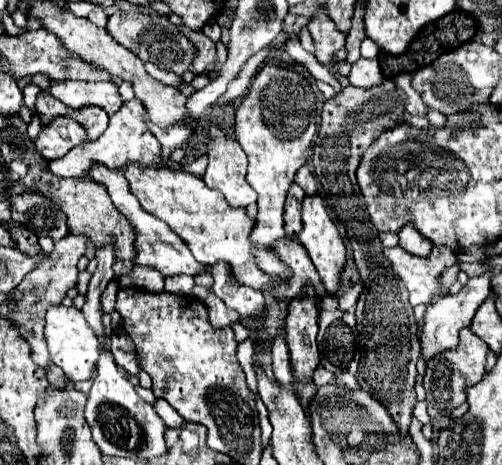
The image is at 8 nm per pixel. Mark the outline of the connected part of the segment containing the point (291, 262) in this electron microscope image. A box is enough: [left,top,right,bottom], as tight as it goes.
[124,164,324,298]

